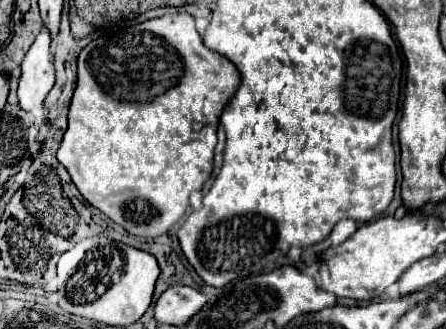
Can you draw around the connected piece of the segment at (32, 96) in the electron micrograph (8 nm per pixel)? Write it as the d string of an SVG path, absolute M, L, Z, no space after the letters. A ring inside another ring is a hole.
M42 31L22 61L22 75L18 85L18 101L24 111L40 111L48 91L54 85L54 65L50 53L52 39Z

